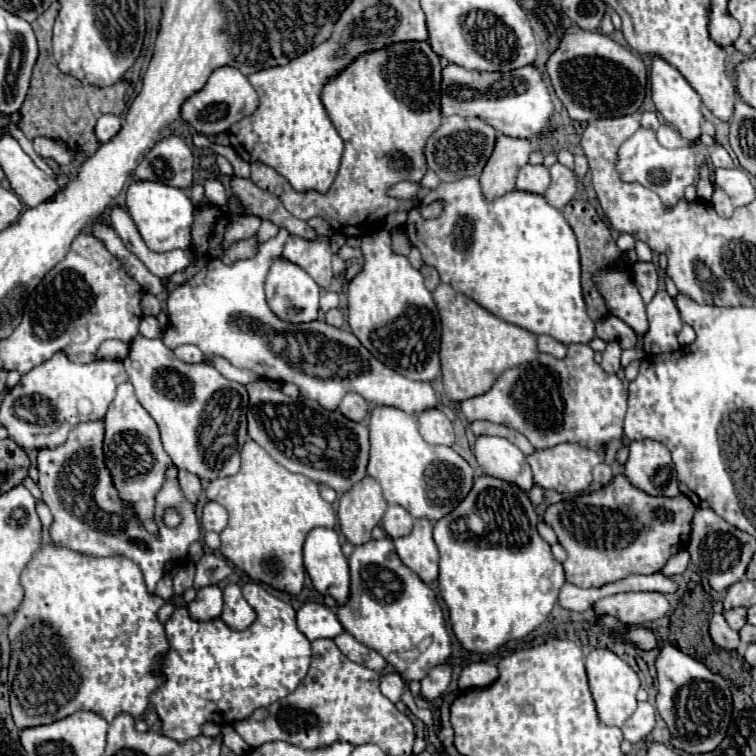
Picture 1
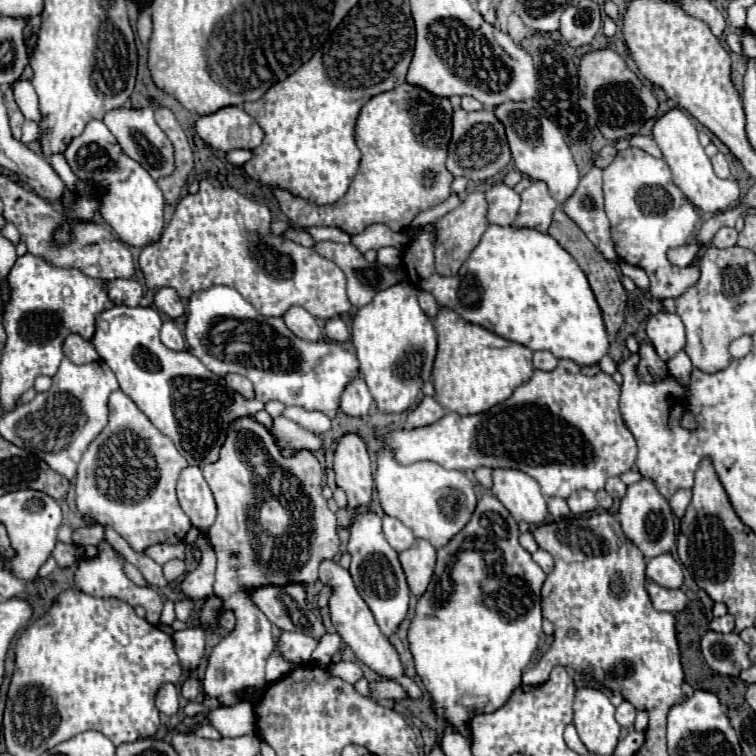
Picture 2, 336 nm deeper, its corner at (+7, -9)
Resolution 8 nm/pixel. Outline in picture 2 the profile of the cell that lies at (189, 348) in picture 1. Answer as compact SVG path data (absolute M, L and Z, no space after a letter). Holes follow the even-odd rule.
M170 319L162 323L160 339L162 339L162 343L164 343L166 347L170 347L170 349L174 349L174 351L182 351L182 349L186 347L182 333L180 333L178 327L174 325L174 321L170 321Z

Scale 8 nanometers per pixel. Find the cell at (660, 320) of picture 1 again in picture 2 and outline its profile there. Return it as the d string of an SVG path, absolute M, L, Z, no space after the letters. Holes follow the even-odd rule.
M660 311L646 321L646 333L660 359L668 361L686 345L684 323L676 313Z

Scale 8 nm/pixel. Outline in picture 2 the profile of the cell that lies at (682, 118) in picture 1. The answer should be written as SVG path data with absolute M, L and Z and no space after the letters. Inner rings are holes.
M672 109L654 123L654 141L662 149L664 159L672 169L672 181L692 201L694 207L698 207L704 213L722 213L726 209L732 209L740 201L738 183L734 179L716 177L710 159L698 141L698 131L682 109Z

